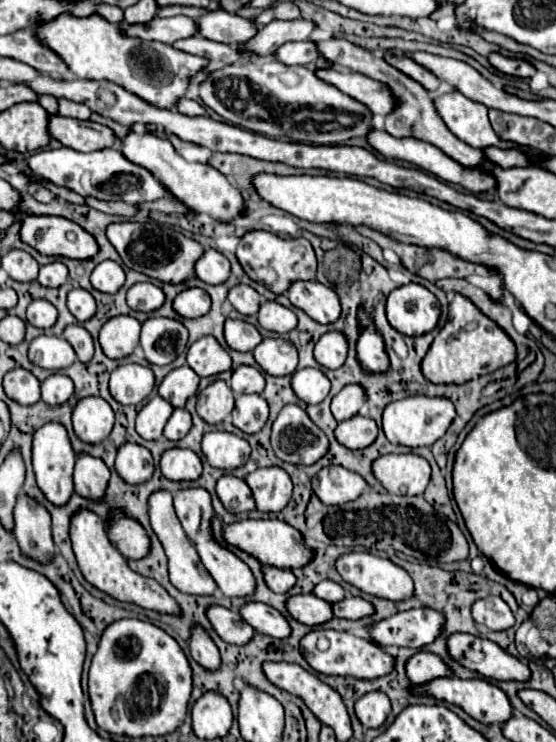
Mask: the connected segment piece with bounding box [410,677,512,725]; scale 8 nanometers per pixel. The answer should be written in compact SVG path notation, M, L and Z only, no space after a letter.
M436 677L436 679L428 681L428 683L412 685L410 691L412 691L414 695L430 695L430 697L434 697L434 699L438 699L438 701L452 703L452 705L464 709L464 711L466 711L470 717L474 717L476 721L486 723L486 725L490 725L490 723L498 723L498 725L500 725L500 721L508 721L508 717L512 717L512 705L510 705L506 693L504 693L500 687L496 687L496 685L492 685L492 683L484 681L484 679Z

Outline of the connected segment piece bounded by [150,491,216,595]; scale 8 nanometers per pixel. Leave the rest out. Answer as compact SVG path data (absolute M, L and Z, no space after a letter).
M168 491L152 493L152 497L150 497L150 523L152 523L156 537L160 539L162 547L164 547L166 557L168 557L168 571L170 571L172 585L176 589L180 589L182 593L212 595L216 591L216 583L212 581L212 577L208 577L208 571L204 569L204 565L200 565L200 557L196 557L196 549L194 549L194 545L190 545L190 539L186 537L176 513L174 513L172 495Z

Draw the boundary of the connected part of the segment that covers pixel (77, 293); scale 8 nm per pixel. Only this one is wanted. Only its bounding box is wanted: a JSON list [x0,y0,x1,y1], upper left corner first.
[68,287,96,323]

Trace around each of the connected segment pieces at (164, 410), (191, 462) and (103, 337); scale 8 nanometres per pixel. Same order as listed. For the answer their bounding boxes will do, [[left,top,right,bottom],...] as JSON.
[[136,395,172,441],[160,449,202,481],[100,317,140,359]]

